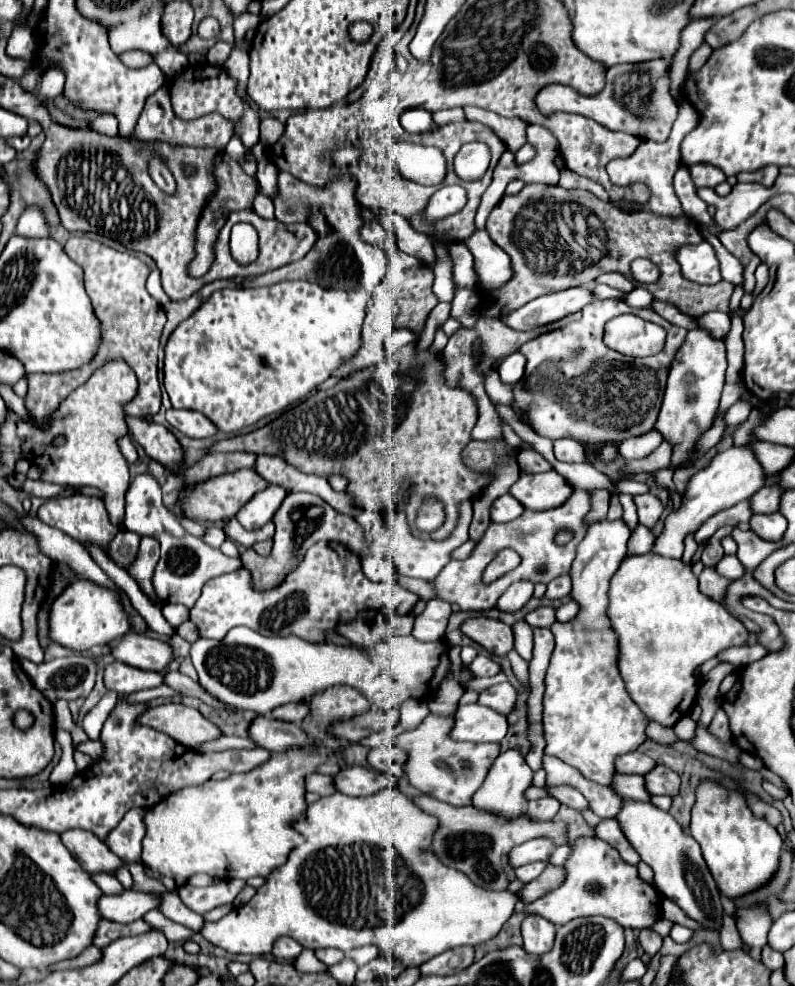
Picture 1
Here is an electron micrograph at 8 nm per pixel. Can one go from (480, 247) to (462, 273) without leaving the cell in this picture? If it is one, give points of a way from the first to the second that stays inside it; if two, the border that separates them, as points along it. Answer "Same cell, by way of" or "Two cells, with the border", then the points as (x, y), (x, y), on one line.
Two cells, with the border (464, 243), (469, 248), (469, 251), (471, 251), (474, 257), (473, 269), (475, 270), (475, 273), (478, 277), (479, 289)

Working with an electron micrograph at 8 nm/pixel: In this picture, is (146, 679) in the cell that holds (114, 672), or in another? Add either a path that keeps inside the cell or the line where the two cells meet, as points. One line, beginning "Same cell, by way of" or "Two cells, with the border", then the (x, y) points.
Same cell, by way of (130, 675)

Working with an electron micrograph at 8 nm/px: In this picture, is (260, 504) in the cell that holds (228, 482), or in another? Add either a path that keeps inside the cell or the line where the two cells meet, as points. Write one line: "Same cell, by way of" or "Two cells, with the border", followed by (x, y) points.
Two cells, with the border (235, 519), (243, 505), (270, 484)

